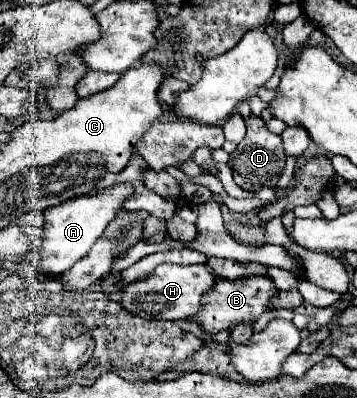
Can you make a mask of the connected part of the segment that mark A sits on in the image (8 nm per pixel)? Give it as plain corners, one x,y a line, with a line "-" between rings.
121,182
121,184
99,190
97,194
83,194
63,204
57,204
53,208
47,208
45,210
45,236
41,238
41,244
37,244
37,248
33,248
25,256
21,274
27,276
29,282
37,282
33,272
43,272
43,274
67,272
77,260
89,254
91,246
97,242
97,238
103,236
109,222
123,208
123,202
131,198
133,194
135,194
135,188
131,184

